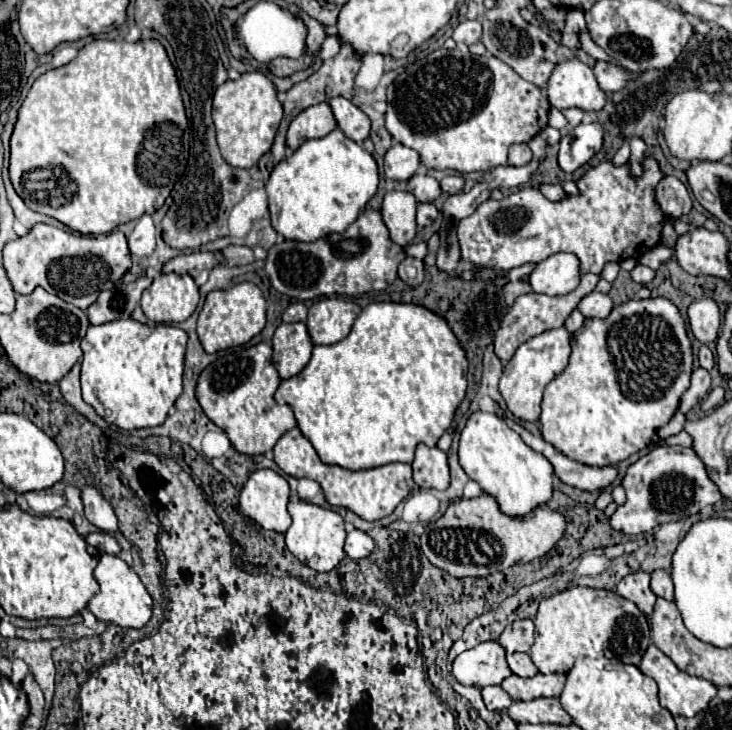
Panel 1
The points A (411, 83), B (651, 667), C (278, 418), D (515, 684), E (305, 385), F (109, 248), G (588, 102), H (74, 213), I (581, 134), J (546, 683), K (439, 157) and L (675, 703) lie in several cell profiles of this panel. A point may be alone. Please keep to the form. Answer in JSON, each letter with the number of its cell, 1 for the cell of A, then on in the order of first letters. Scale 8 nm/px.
{"A":1,"B":2,"C":3,"D":4,"E":5,"F":6,"G":7,"H":8,"I":9,"J":4,"K":1,"L":2}

